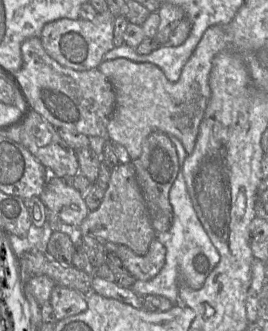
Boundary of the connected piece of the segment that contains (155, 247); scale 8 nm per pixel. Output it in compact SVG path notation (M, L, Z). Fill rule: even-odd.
M154 238L149 245L147 254L143 256L137 255L124 245L117 247L116 255L136 280L149 281L163 268L166 248Z

